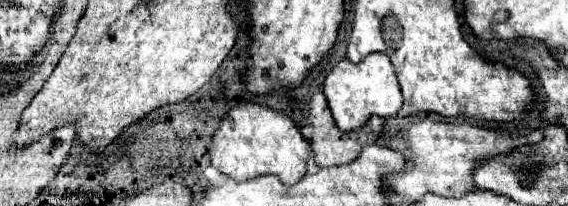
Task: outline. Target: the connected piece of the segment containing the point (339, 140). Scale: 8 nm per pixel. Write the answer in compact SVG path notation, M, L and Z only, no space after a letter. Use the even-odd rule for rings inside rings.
M317 91L313 97L311 97L311 107L309 107L309 115L307 115L309 123L311 123L311 137L309 137L309 143L311 143L311 149L315 151L315 163L319 167L333 167L333 165L343 165L343 163L349 163L353 161L359 151L363 149L363 145L367 143L373 143L379 133L381 133L381 125L383 125L383 119L381 117L371 117L363 127L351 131L351 133L343 133L337 129L335 121L333 121L333 115L329 111L329 105L327 105L327 99L323 95L323 91Z

